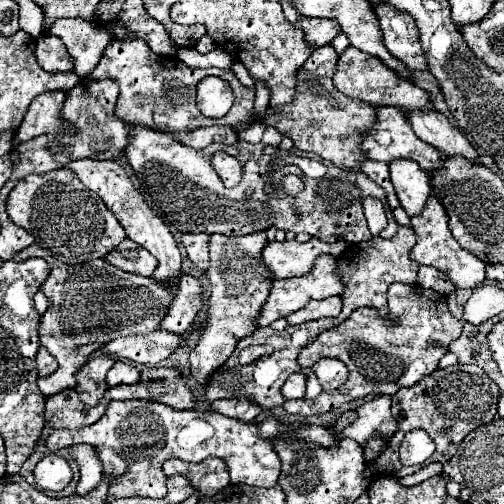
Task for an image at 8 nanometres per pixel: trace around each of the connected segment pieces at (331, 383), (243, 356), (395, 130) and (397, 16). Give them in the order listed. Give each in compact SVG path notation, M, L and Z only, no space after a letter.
M320 358L312 368L323 391L336 390L348 380L348 368L338 358Z
M248 346L240 352L240 362L242 364L252 364L260 356L266 356L266 354L272 354L272 346Z
M380 108L378 110L378 122L368 130L368 134L366 134L364 142L362 142L362 148L364 148L364 154L370 160L388 162L388 160L394 160L394 158L412 158L412 160L416 160L420 164L420 168L426 174L430 174L434 170L440 170L444 166L444 156L436 148L422 142L414 134L412 126L408 124L408 118L398 108Z
M378 4L374 12L378 16L384 46L388 48L388 52L402 64L406 64L410 72L428 70L428 62L420 46L416 20L412 20L408 12L400 12L390 4Z

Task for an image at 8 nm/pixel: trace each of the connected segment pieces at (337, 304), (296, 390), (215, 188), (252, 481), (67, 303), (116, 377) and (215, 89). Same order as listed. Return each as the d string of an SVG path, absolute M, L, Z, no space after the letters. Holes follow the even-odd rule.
M330 296L330 298L306 304L304 308L288 314L286 320L288 324L302 324L302 322L316 320L316 318L338 318L340 312L342 312L342 298Z
M296 372L292 374L286 384L282 387L282 394L286 399L300 399L305 397L306 393L306 376Z
M128 124L128 146L124 150L124 158L132 166L142 190L148 192L150 200L154 202L154 206L162 210L166 220L178 226L178 232L206 232L206 234L216 232L224 236L246 236L246 234L264 232L270 226L274 226L284 232L288 230L308 232L314 238L320 238L326 242L334 242L340 238L340 240L358 244L372 238L366 226L362 200L366 200L368 196L374 196L382 200L386 216L388 216L388 226L380 232L380 238L392 238L396 234L398 224L388 208L384 190L376 182L372 182L364 172L346 172L342 168L336 168L330 160L322 160L328 172L320 180L306 178L302 170L294 164L280 166L280 176L298 174L304 180L306 188L298 196L288 196L282 190L278 190L278 196L274 194L270 196L264 190L264 184L266 184L272 160L282 154L278 148L282 138L284 136L276 128L268 126L262 142L258 144L250 144L238 138L236 144L222 148L222 152L236 156L244 168L242 182L232 190L224 188L220 176L210 166L210 158L216 152L214 144L202 150L194 150L174 140L174 136L168 132L158 132L140 124ZM246 188L252 188L252 196L244 194Z
M126 400L110 402L106 414L92 426L82 430L54 430L44 440L48 452L66 448L66 444L92 444L114 448L128 464L126 474L112 478L108 486L108 500L126 496L164 498L166 478L162 464L168 458L180 458L186 462L202 462L210 456L222 458L228 466L232 484L270 488L278 484L280 458L274 454L272 442L260 438L256 422L240 422L208 410L172 410L158 402Z
M32 244L14 256L16 261L33 257L44 258L50 266L50 276L40 286L40 292L44 292L48 298L48 310L40 318L38 332L40 344L48 348L48 352L58 360L58 370L54 374L38 378L38 388L44 392L44 396L52 396L64 388L74 388L74 374L80 364L84 364L88 356L108 340L158 330L168 302L176 290L176 286L164 288L164 284L156 284L152 278L122 272L104 260L90 260L86 264L68 266L48 256L48 252L44 252L38 244Z
M116 362L110 372L106 374L106 384L108 386L118 386L118 384L136 384L140 380L140 372L136 366L128 362Z
M206 77L197 85L197 107L209 118L224 117L234 102L230 85L218 77Z

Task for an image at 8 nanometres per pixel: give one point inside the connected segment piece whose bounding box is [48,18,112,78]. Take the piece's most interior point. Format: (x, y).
(84, 41)

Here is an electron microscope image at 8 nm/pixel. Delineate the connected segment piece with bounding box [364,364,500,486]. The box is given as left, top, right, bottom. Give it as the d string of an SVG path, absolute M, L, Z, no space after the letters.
M454 364L446 370L434 370L426 378L422 378L418 384L412 388L402 388L392 396L392 416L398 420L398 430L394 436L388 440L388 446L382 450L380 456L376 456L372 462L366 462L366 472L364 478L368 486L382 476L392 476L392 478L404 478L408 474L414 474L422 468L422 464L416 466L402 466L398 460L398 448L402 438L410 430L424 430L428 436L434 436L436 452L424 462L424 466L432 462L446 462L450 460L460 442L478 426L488 424L496 416L496 404L498 404L500 390L494 380L490 380L484 370L478 366L462 366Z

